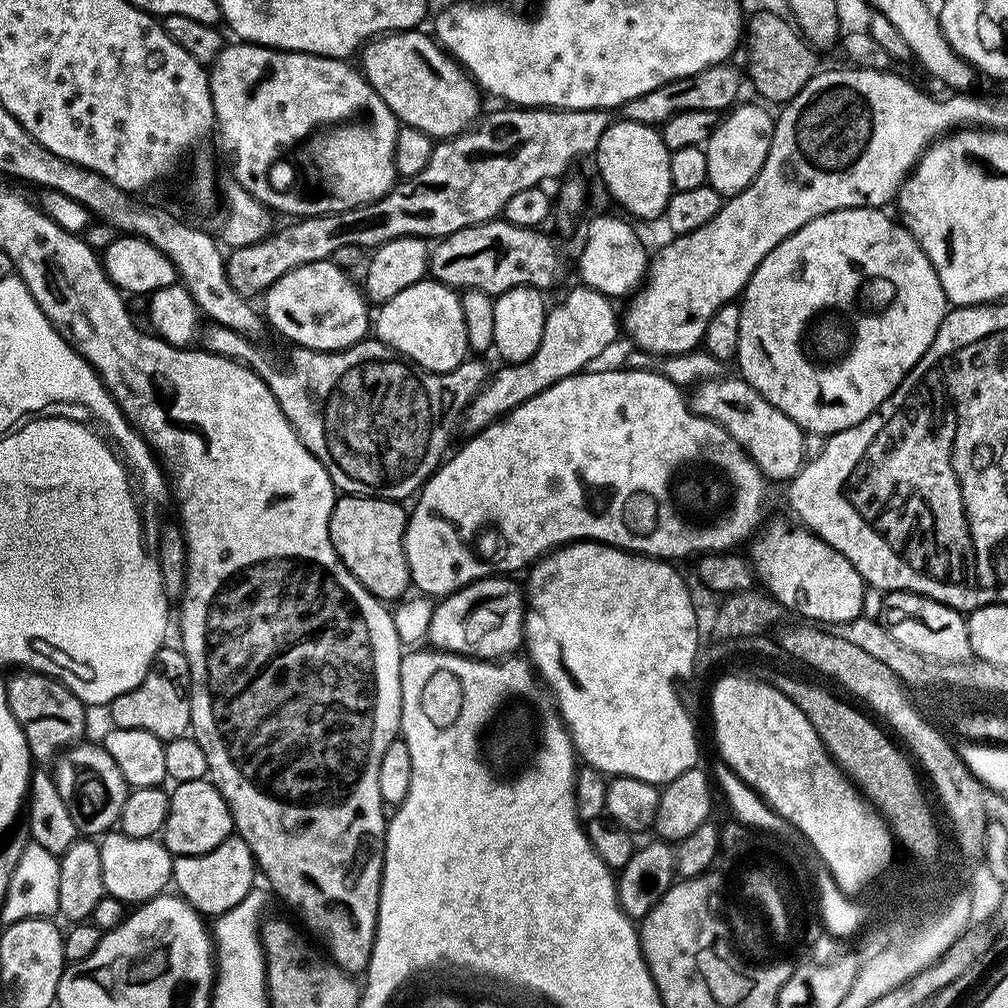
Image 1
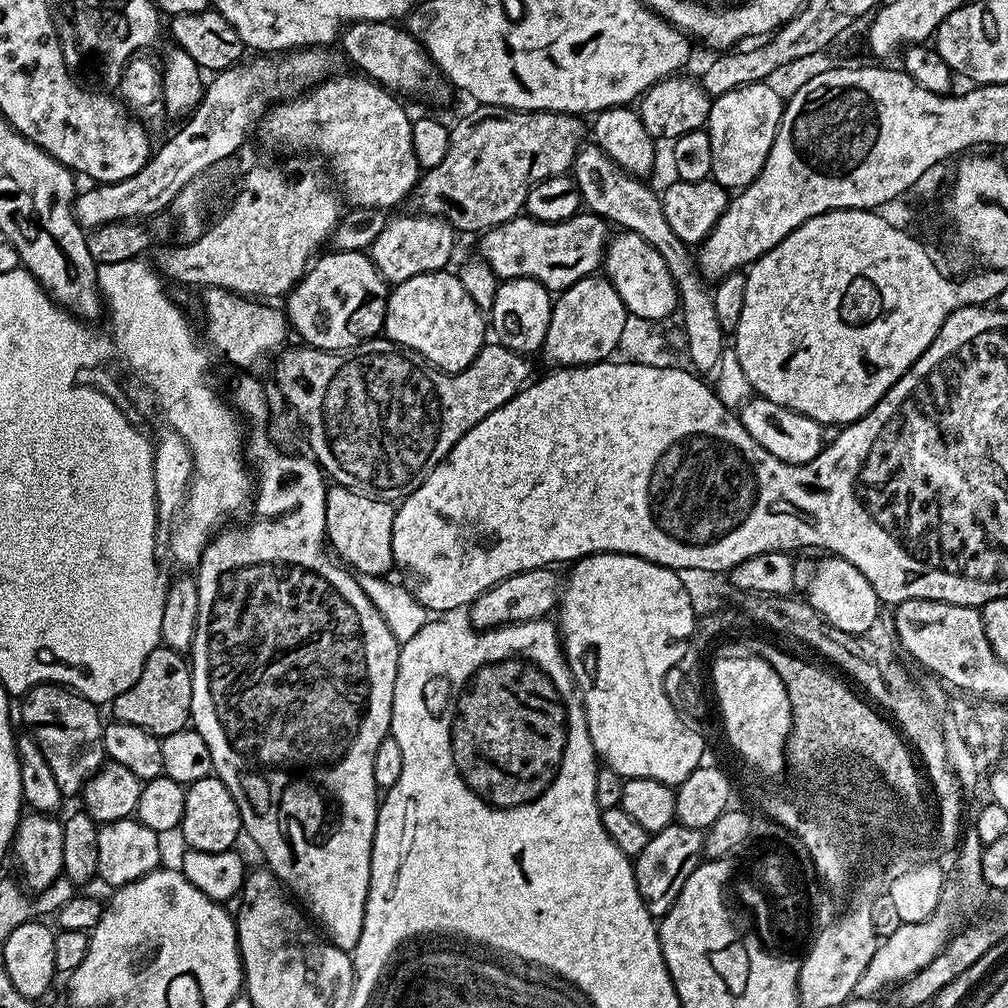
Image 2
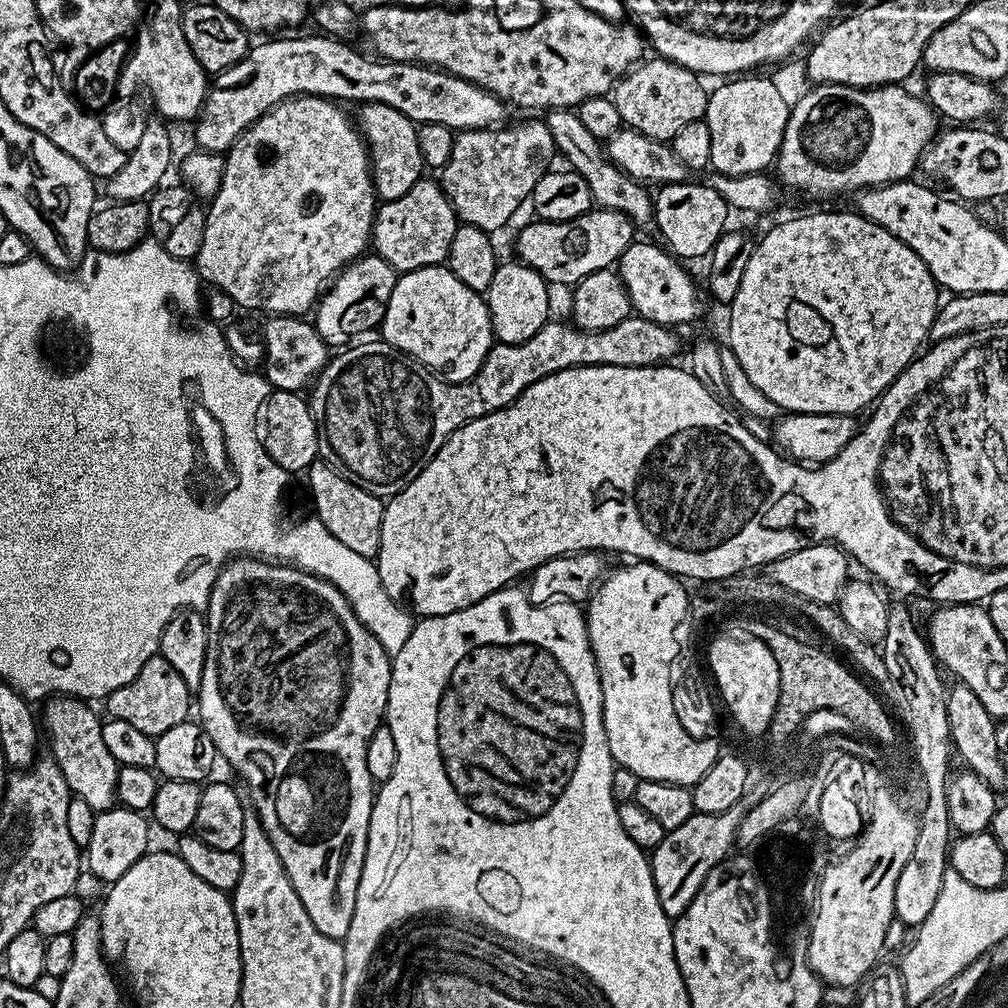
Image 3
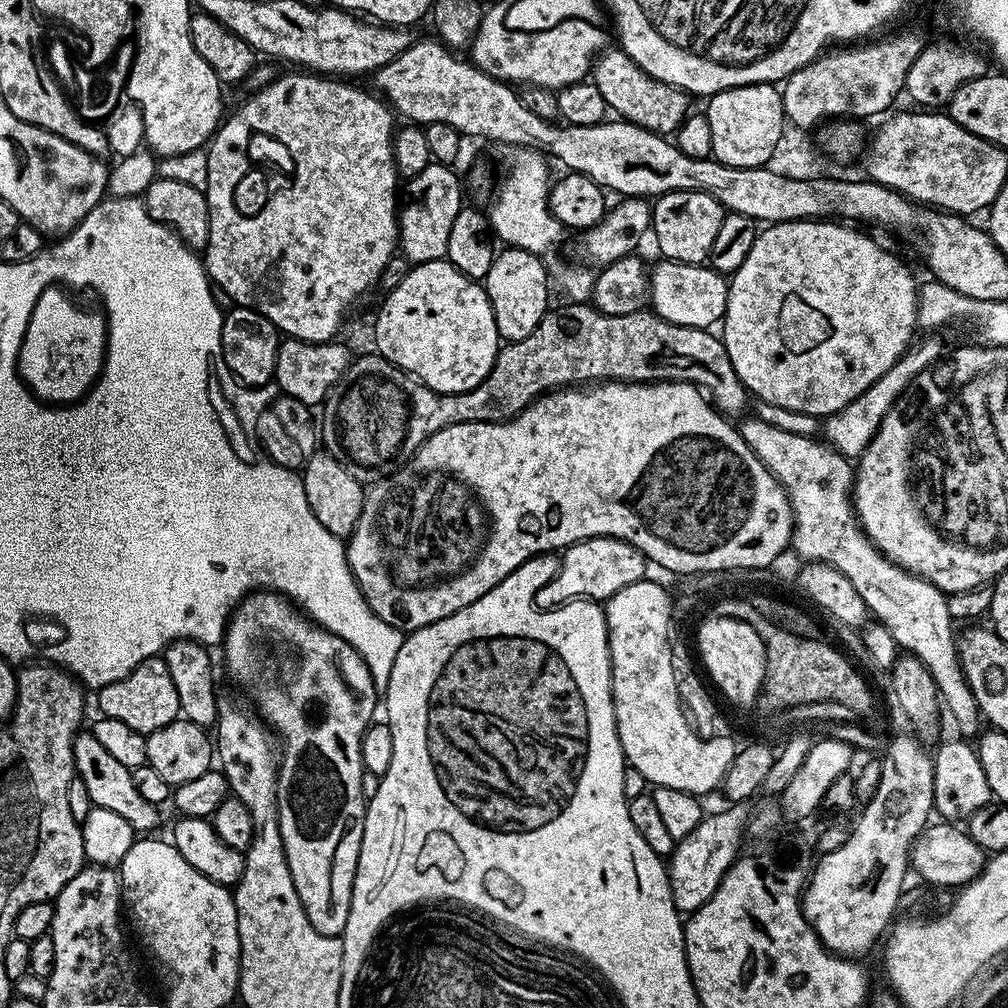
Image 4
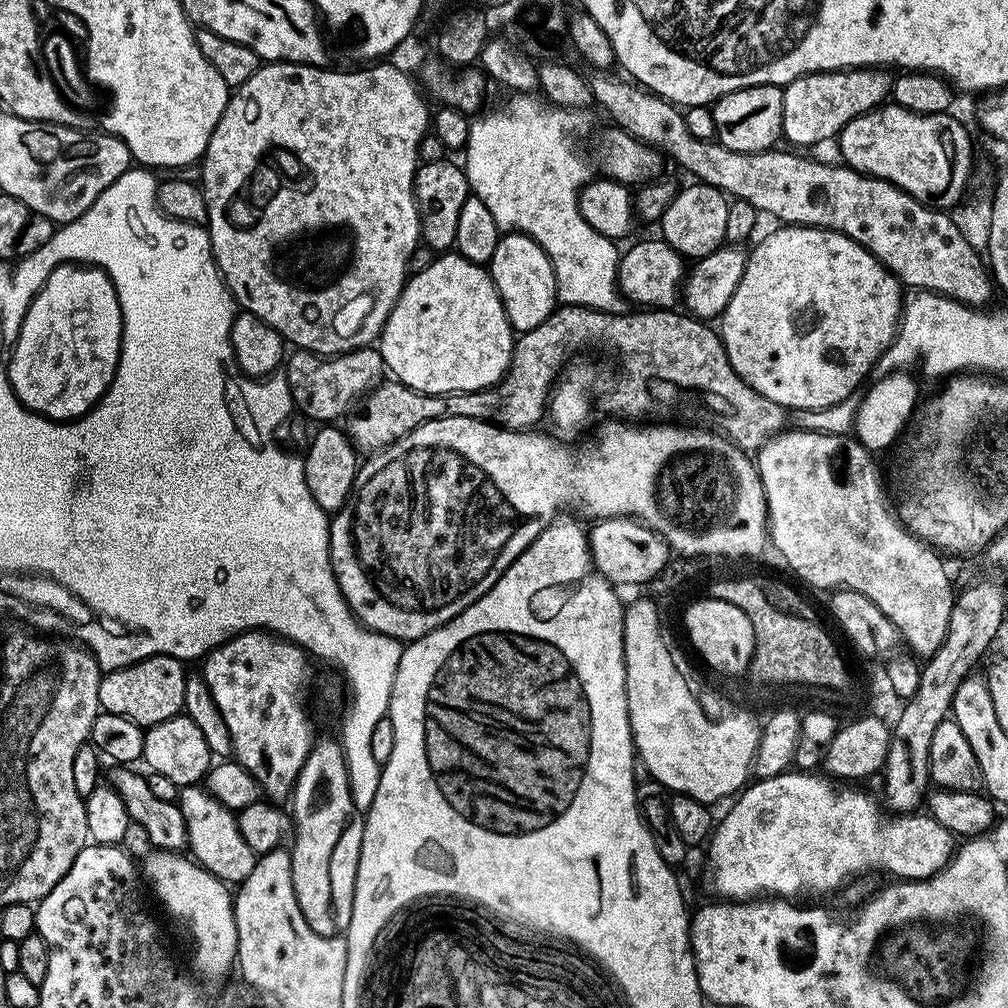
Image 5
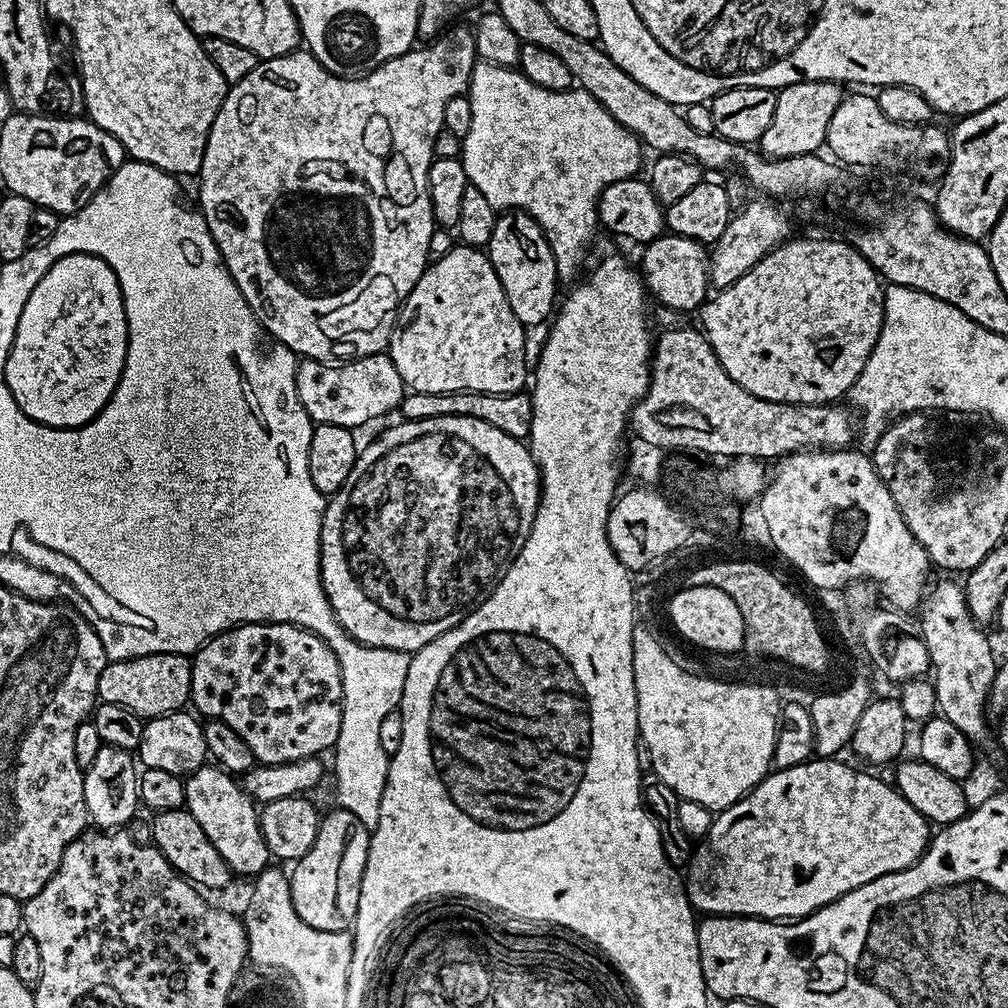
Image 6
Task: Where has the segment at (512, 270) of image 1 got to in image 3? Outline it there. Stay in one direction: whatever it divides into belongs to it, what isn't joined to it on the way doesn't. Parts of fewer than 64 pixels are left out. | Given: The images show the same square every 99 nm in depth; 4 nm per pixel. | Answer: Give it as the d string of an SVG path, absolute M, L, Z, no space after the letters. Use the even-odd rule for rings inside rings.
M596 206L591 212L566 222L550 222L539 218L533 221L533 224L526 225L516 236L515 259L519 263L531 266L549 284L575 286L582 278L586 278L586 274L594 274L603 268L612 268L619 261L621 254L634 242L634 236L632 236L634 225L631 218L616 209Z

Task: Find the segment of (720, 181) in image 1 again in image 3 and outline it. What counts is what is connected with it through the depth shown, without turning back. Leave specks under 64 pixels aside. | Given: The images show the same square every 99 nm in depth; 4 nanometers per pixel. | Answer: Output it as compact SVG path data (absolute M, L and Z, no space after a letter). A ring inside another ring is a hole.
M748 74L743 78L732 78L727 82L717 83L720 85L716 89L713 87L708 93L708 105L703 120L710 130L710 168L713 173L722 176L745 176L764 172L775 165L780 154L790 108L778 94L771 79L764 77L763 80L756 75L760 74Z

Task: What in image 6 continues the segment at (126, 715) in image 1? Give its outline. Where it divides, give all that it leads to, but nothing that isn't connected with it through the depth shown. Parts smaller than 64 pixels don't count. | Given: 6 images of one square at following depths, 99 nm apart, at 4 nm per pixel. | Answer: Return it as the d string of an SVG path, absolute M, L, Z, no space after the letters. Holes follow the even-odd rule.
M155 652L149 656L135 656L129 660L113 660L102 670L96 694L103 703L122 706L142 718L165 716L181 711L189 703L192 695L192 661L183 652Z

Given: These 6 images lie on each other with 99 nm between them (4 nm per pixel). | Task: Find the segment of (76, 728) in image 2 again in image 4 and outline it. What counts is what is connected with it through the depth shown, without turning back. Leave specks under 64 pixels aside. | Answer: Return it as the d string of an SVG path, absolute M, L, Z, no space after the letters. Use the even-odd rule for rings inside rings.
M84 730L77 735L74 742L74 762L76 776L86 784L86 791L95 807L114 810L114 814L126 818L126 822L130 822L130 826L138 834L155 833L152 831L160 824L161 809L155 804L146 802L146 798L138 794L134 786L132 769L122 766L122 762L117 762L102 747L102 742L98 742L98 738L92 736L91 731Z

